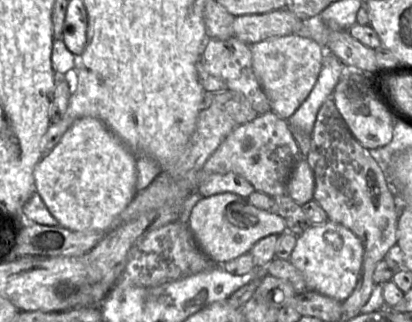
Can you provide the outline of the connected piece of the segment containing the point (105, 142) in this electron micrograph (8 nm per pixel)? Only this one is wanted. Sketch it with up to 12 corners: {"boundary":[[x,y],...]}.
{"boundary":[[77,119],[34,170],[61,227],[107,230],[137,156]]}

